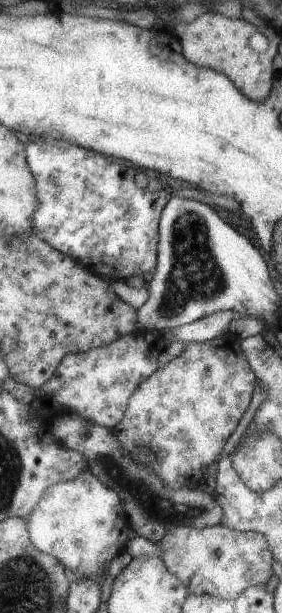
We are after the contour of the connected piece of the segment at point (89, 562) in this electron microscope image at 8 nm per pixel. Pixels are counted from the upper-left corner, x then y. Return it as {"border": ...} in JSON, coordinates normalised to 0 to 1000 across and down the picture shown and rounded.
{"border":[[[316,767],[287,770],[266,783],[170,793],[89,848],[117,894],[209,914],[252,946],[316,943],[344,946],[355,958],[387,917],[429,900],[440,884],[468,873],[429,812],[404,799],[365,793]]]}

